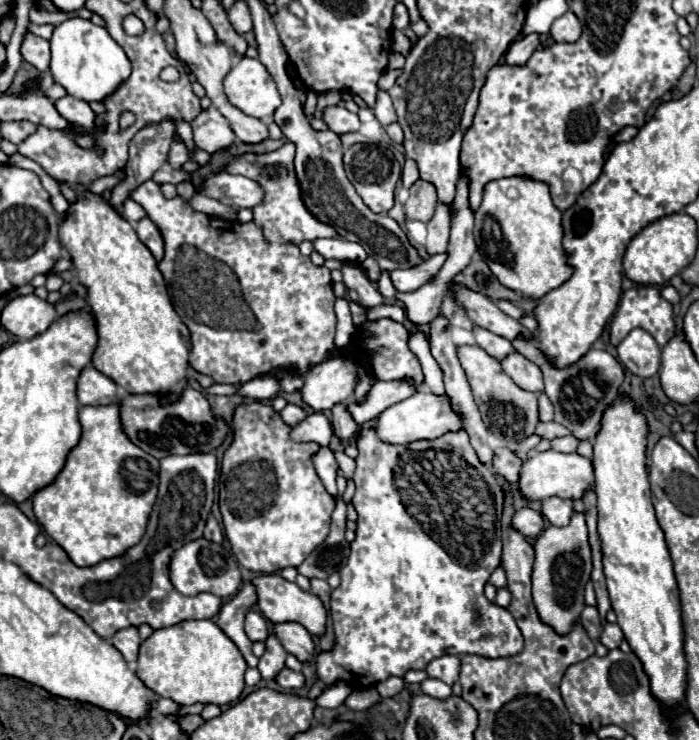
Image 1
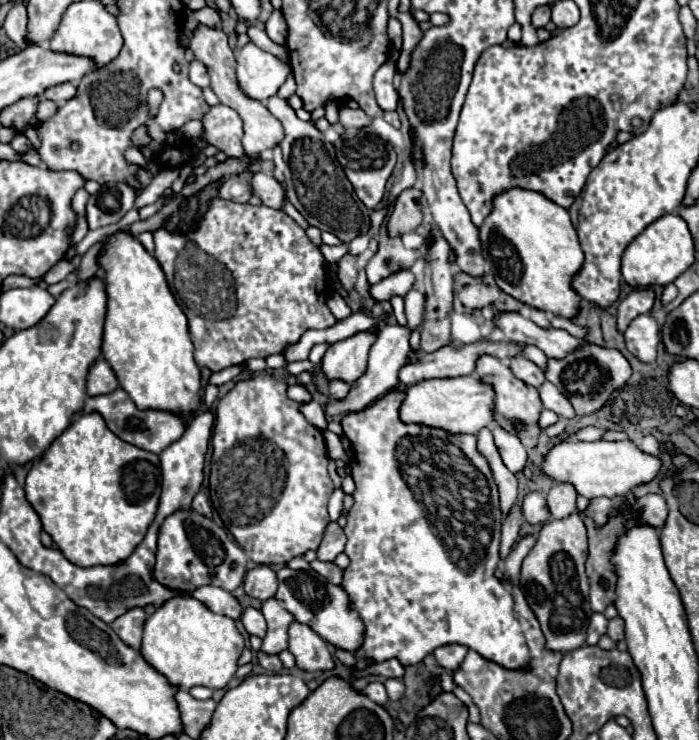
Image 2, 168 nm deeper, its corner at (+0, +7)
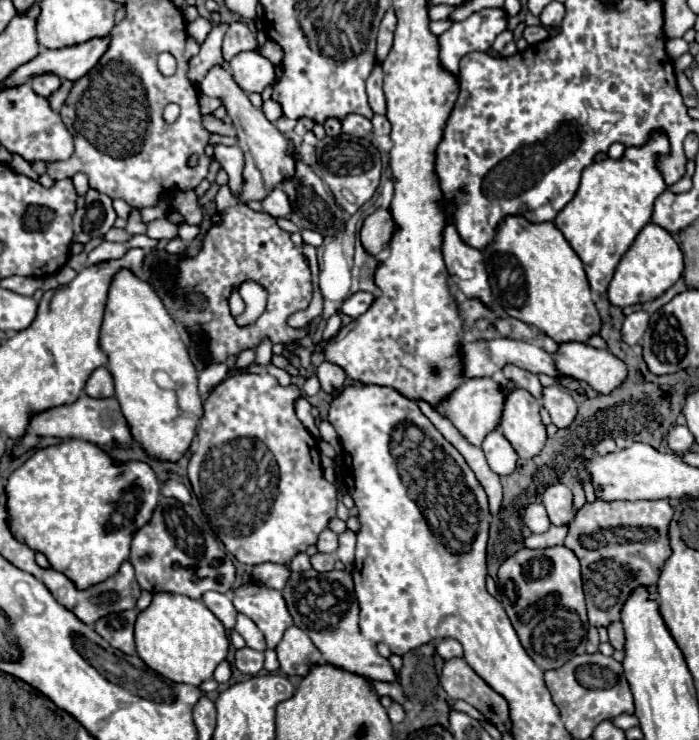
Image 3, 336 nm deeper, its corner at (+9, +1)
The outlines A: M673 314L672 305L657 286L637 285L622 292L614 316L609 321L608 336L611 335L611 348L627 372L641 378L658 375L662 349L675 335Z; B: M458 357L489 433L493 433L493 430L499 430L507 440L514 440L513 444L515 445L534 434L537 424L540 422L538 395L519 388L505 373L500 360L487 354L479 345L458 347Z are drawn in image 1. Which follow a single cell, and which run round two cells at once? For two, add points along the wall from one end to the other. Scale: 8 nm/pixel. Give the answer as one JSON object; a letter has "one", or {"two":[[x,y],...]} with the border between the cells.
{"A":{"two":[[613,348],[635,327],[642,327],[662,348]]},"B":"one"}

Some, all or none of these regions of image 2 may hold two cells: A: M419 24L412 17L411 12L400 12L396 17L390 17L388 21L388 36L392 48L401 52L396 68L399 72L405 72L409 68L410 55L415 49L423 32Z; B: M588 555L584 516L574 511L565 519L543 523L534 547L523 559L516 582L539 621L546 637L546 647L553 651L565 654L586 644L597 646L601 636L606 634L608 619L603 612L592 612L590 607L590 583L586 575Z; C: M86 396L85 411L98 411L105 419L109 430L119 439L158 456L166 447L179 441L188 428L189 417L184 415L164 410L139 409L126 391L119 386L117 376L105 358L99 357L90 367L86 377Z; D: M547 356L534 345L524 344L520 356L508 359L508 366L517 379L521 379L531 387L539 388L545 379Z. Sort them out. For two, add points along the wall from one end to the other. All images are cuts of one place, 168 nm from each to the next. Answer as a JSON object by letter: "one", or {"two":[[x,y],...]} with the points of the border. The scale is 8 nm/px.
{"A":{"two":[[396,17],[401,25],[400,49]]},"B":{"two":[[592,612],[589,615],[585,630],[586,643]]},"C":{"two":[[120,386],[105,394],[87,397]]},"D":{"two":[[520,356],[533,360],[543,370]]}}

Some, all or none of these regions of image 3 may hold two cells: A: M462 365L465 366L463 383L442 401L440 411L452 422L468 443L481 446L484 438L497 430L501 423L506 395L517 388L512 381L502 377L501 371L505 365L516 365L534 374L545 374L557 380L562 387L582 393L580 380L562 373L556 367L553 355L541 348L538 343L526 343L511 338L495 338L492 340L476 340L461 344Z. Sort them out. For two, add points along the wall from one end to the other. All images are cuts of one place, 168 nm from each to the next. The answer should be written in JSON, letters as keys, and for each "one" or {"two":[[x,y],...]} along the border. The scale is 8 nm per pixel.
{"A":{"two":[[501,377],[480,376],[464,378]]}}

